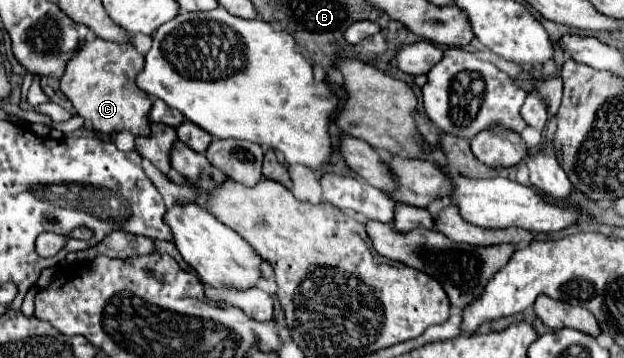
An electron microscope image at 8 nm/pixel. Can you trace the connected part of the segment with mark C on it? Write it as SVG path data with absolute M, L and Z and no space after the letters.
M103 39L87 41L69 61L65 75L61 77L61 91L65 97L69 97L77 113L91 123L93 131L105 135L129 131L135 137L149 137L149 111L153 103L149 95L143 93L135 83L137 75L143 71L143 65L145 57L139 55L133 45L119 45Z

